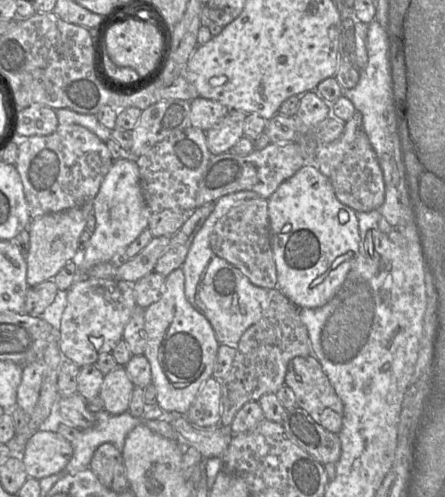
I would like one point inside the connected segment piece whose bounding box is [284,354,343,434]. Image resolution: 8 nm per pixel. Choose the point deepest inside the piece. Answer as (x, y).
(314, 393)

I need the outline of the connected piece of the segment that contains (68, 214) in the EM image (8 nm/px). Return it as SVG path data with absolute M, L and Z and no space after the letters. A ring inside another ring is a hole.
M90 206L75 207L32 218L29 232L29 250L25 258L27 264L26 281L29 287L52 280L54 276L73 258L78 250L81 233L86 229L87 216L92 213Z

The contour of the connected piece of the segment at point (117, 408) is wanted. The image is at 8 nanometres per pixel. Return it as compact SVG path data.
M119 365L106 374L99 393L104 401L104 410L113 415L127 412L134 387L125 366Z

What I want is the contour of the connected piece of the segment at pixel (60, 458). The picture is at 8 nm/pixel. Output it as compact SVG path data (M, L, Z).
M38 429L23 449L15 449L27 475L40 480L62 471L73 455L72 444L51 429Z

